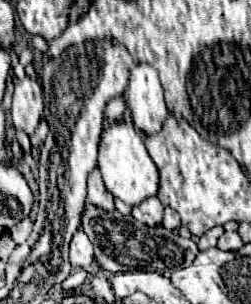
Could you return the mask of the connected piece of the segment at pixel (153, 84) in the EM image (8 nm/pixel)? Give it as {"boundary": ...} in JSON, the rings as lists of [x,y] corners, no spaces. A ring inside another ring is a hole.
{"boundary":[[[148,63],[134,65],[126,97],[134,117],[134,125],[146,135],[158,133],[168,115],[168,109],[164,103],[160,77],[152,65]]]}

